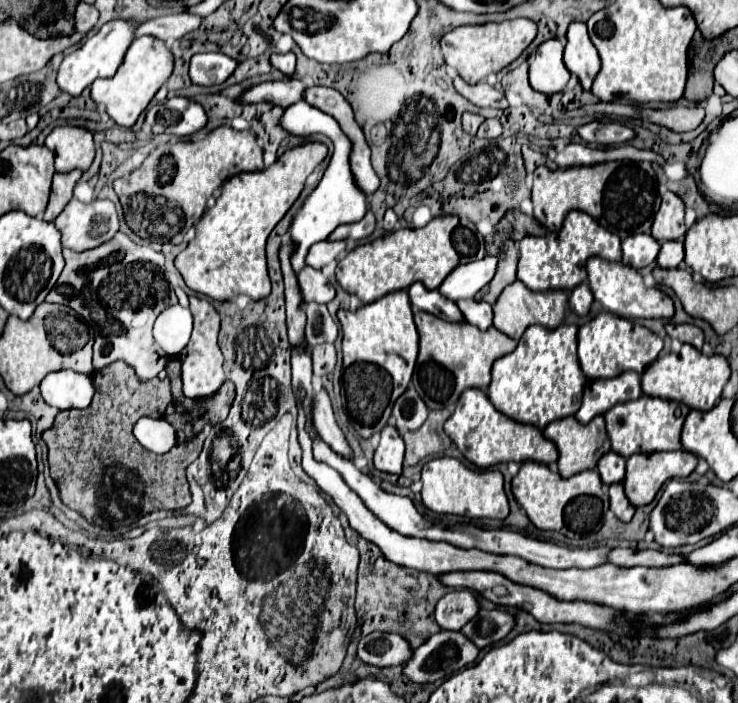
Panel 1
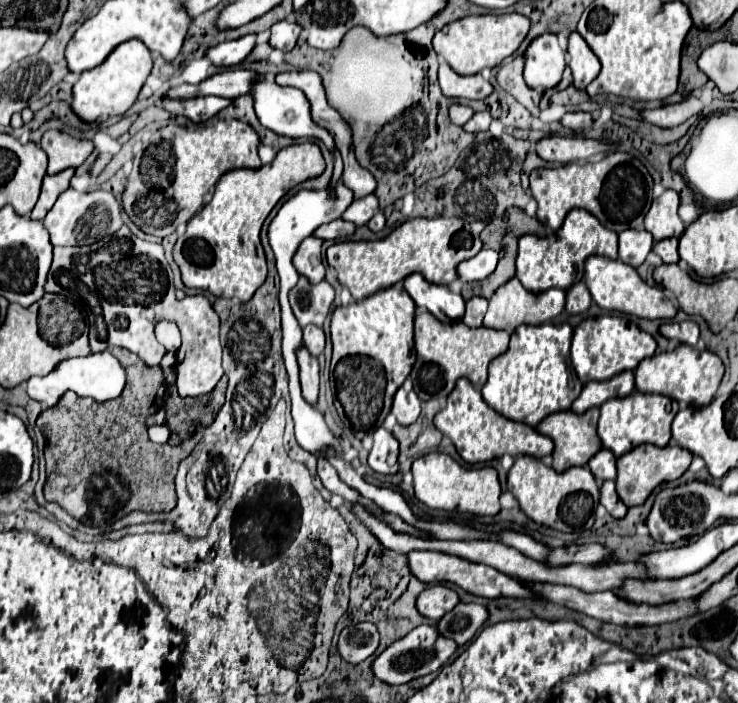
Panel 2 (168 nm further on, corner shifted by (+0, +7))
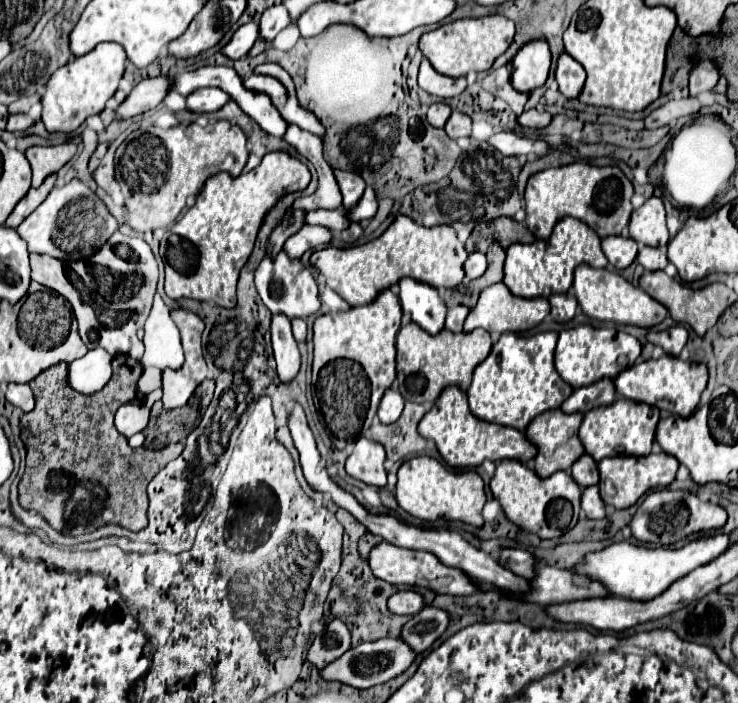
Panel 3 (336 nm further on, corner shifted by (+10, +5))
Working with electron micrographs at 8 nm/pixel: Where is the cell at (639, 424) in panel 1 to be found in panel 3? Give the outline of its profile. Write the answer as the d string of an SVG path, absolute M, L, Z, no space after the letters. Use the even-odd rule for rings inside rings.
M619 398L609 406L593 408L585 414L579 428L579 440L595 462L601 462L609 456L647 456L651 452L657 422L659 408L649 408L647 404L633 404L633 400Z

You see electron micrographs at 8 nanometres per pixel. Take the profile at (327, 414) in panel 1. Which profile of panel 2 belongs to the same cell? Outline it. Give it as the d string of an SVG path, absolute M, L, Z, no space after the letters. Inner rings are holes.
M299 350L299 370L301 370L301 388L303 388L303 398L317 406L319 398L319 362L307 354L307 350Z

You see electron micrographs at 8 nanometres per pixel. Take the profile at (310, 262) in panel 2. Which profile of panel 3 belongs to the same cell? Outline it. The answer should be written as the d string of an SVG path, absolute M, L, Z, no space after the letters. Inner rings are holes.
M303 224L303 228L299 228L293 236L287 238L285 242L285 252L293 258L301 258L303 252L317 248L317 244L329 244L333 240L333 232L325 226L311 226L311 224Z

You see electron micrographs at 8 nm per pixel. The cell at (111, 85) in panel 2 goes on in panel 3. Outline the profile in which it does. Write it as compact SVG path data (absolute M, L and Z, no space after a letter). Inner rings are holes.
M101 42L93 52L73 58L57 72L53 72L45 84L45 94L41 96L41 122L45 124L45 128L49 132L73 132L87 116L99 114L105 108L105 102L115 94L119 80L123 78L125 60L127 56L119 44Z

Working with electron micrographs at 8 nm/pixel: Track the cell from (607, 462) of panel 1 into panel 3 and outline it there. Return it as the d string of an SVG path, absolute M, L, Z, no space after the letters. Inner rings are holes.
M583 454L583 456L571 466L571 476L573 476L573 480L575 480L581 488L587 488L587 486L597 484L597 482L599 482L597 462L595 462L589 454Z

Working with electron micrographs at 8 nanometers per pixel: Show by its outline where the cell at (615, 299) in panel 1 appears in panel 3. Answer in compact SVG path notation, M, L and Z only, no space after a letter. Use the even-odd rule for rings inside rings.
M587 264L579 266L573 276L573 292L581 306L581 310L595 320L607 320L617 324L631 324L641 328L651 328L663 322L667 316L667 308L653 300L649 294L645 294L641 288L635 288L631 282L627 282L621 274L611 270L595 270Z

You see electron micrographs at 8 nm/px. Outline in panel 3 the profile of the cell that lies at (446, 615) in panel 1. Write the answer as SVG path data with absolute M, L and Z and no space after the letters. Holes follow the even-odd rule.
M403 590L403 592L395 592L389 600L387 600L387 608L393 614L405 614L405 616L413 616L417 614L423 606L421 606L421 596L413 590Z

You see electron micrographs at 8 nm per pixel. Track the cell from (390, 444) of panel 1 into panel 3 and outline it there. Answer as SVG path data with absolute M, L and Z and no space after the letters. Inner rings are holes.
M361 436L355 440L355 448L345 462L345 470L355 480L383 488L387 484L387 472L383 464L385 450L381 448L381 444Z

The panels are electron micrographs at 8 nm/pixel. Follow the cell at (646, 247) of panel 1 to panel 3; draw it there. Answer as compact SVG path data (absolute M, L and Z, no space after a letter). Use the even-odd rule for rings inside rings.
M607 236L601 242L601 248L603 248L603 254L607 256L609 264L613 264L617 270L627 268L639 252L637 242L627 236Z

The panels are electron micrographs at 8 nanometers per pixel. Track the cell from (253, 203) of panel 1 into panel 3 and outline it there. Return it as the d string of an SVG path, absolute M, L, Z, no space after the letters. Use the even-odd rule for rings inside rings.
M269 152L267 156L263 156L257 168L253 168L247 174L239 174L237 178L229 176L227 172L221 172L209 178L203 190L199 192L197 202L171 228L169 248L165 252L165 264L171 266L171 270L169 268L165 270L165 294L173 300L193 298L201 302L215 302L221 308L233 308L233 304L237 302L237 296L235 296L237 276L253 250L263 218L279 202L279 198L283 198L289 192L305 190L309 182L311 182L309 168L297 158L289 156L287 152Z

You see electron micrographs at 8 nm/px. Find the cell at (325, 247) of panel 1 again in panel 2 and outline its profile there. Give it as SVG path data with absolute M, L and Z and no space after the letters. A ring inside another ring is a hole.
M335 220L329 224L319 226L319 230L315 230L315 238L321 240L335 240L335 238L343 238L343 236L351 236L355 232L355 224L345 222L345 220Z

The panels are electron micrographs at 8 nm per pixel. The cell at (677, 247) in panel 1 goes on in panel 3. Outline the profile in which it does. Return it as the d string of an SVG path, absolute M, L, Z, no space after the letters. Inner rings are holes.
M643 246L643 248L639 250L637 262L639 262L645 270L651 270L651 272L663 270L663 268L669 264L667 256L665 256L659 248L651 248L651 246Z

